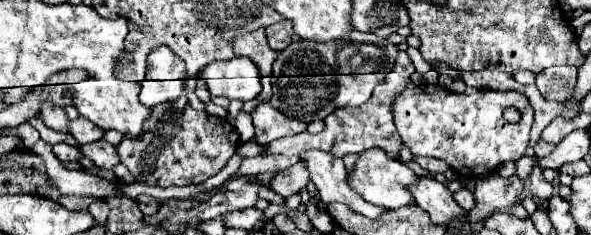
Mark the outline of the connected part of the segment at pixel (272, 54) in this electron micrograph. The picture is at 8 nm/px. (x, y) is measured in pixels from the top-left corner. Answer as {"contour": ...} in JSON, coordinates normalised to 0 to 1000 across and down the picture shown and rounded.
{"contour":[[[445,123],[401,157],[401,174],[394,174],[394,209],[398,234],[425,243],[435,268],[442,319],[462,319],[462,268],[472,226],[455,200]]]}

